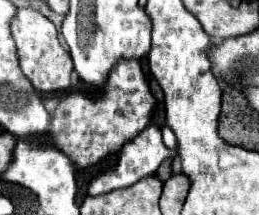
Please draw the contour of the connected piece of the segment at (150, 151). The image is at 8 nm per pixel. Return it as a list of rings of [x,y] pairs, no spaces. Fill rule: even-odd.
[[[148,125],[144,131],[140,131],[134,139],[126,141],[122,145],[122,149],[116,153],[116,163],[114,167],[98,173],[96,177],[90,179],[90,185],[88,185],[88,195],[104,195],[104,193],[110,193],[114,189],[124,189],[124,187],[130,187],[132,183],[144,179],[144,177],[150,177],[156,173],[158,165],[166,159],[166,157],[174,157],[174,151],[168,149],[164,143],[162,143],[162,133],[156,125]]]

